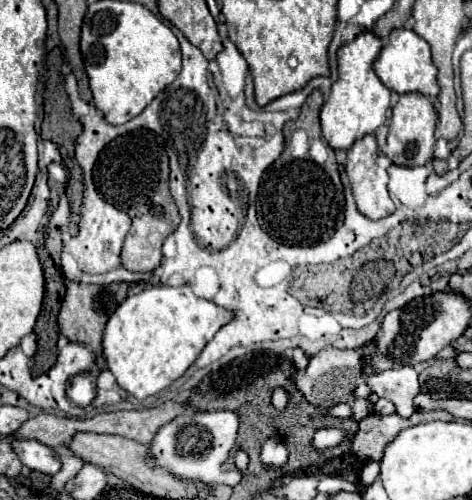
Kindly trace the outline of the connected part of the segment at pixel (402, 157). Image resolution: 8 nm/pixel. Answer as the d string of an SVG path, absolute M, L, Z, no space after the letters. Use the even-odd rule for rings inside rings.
M422 93L400 95L398 103L392 107L390 133L384 155L396 165L406 165L406 167L426 165L432 159L432 151L436 145L436 121L438 121L436 109L426 95Z

